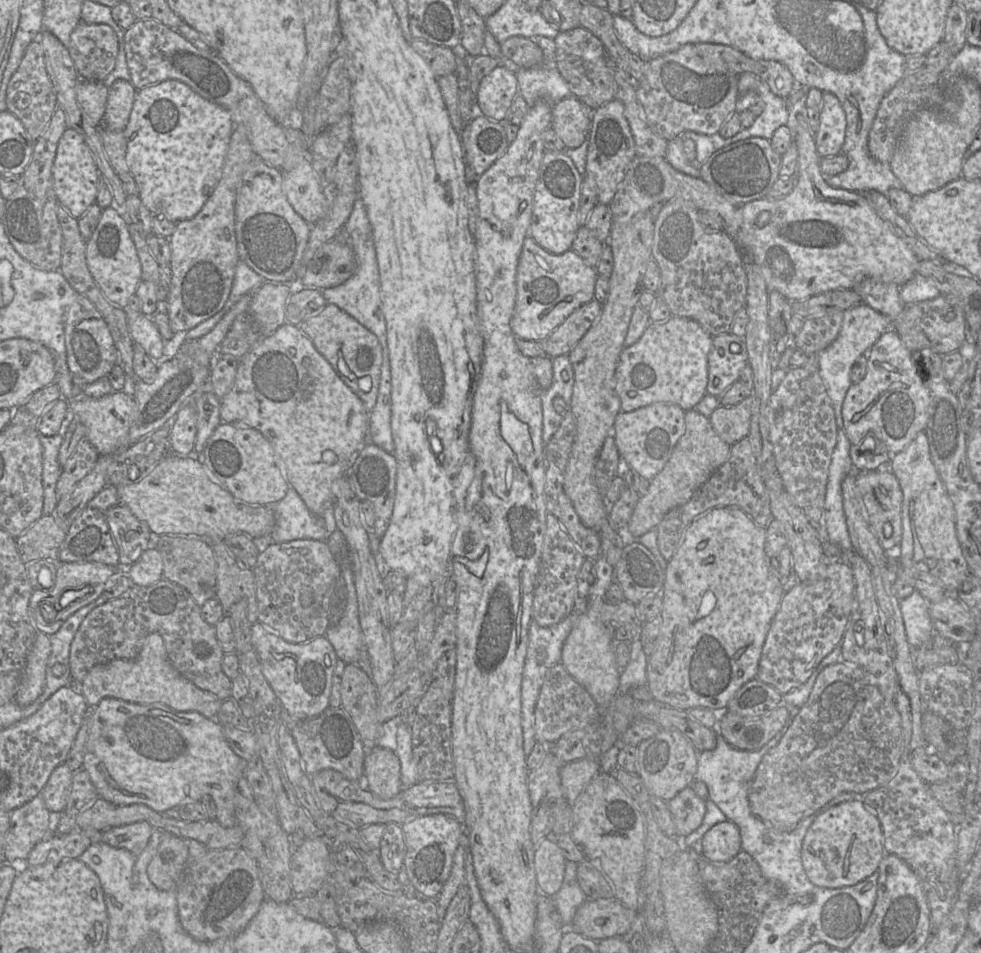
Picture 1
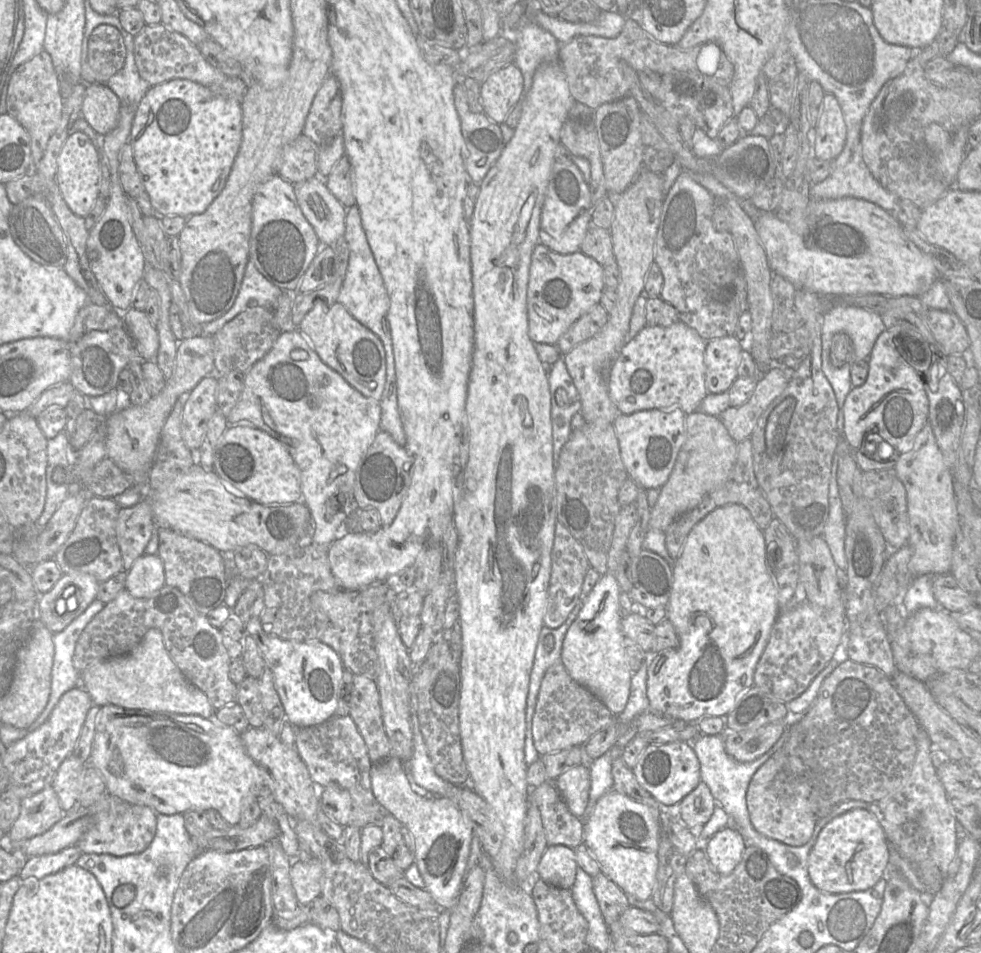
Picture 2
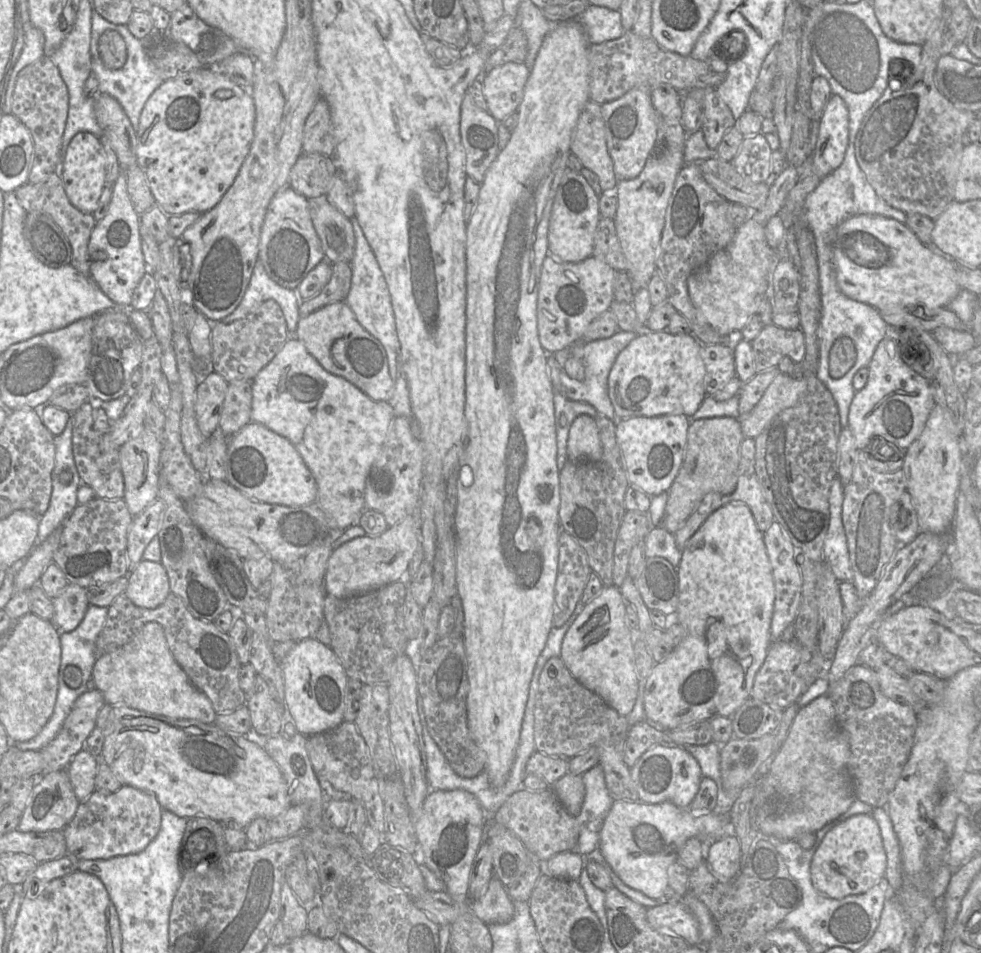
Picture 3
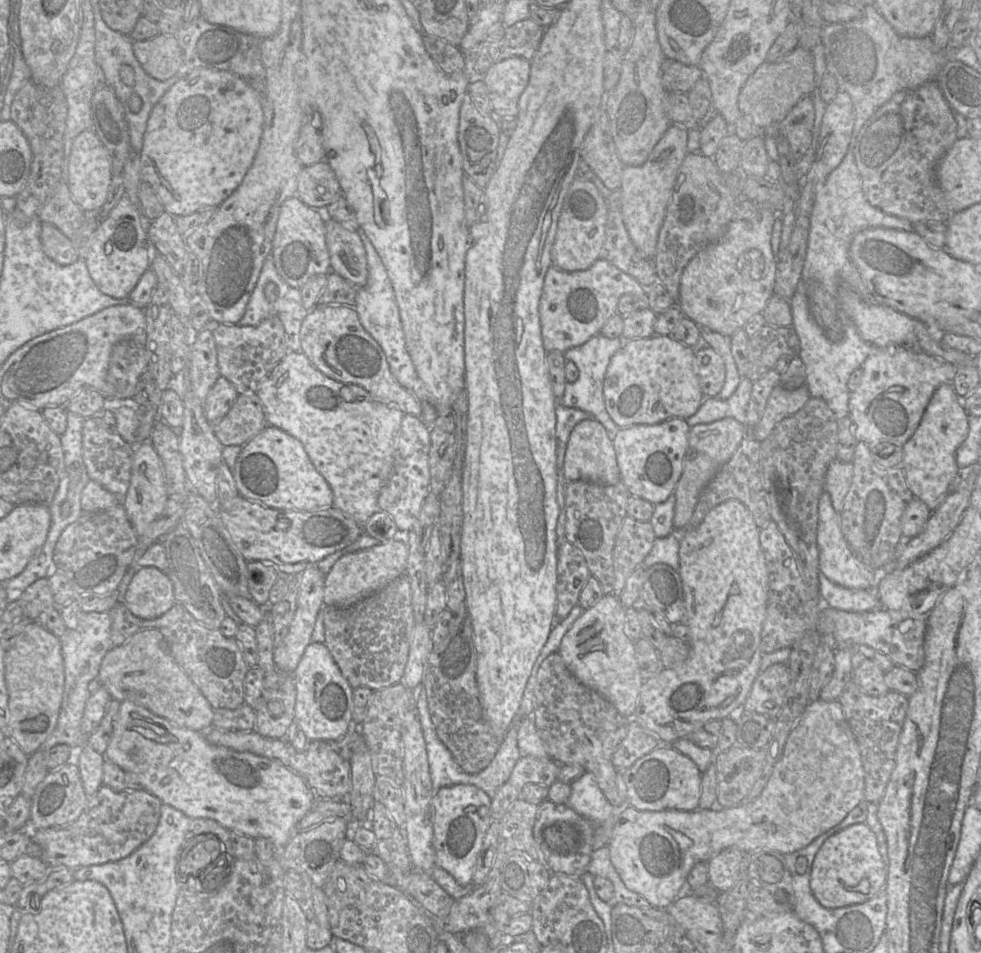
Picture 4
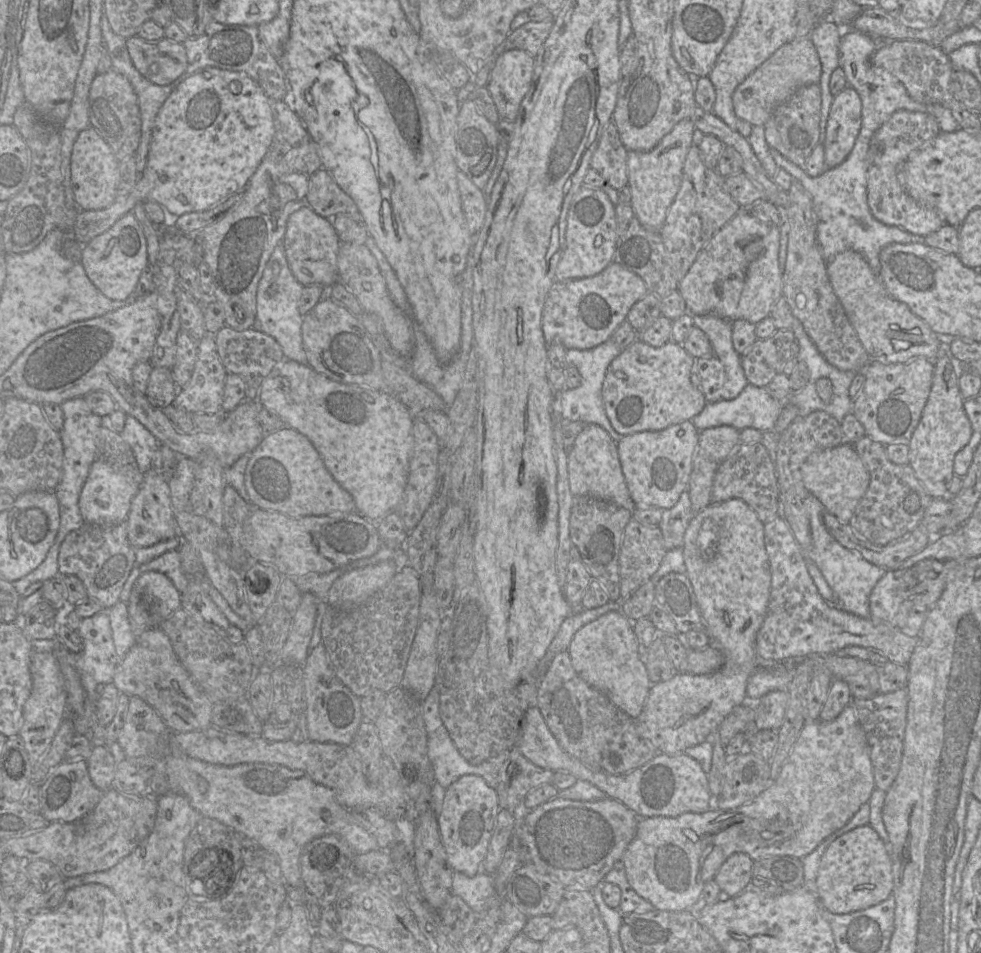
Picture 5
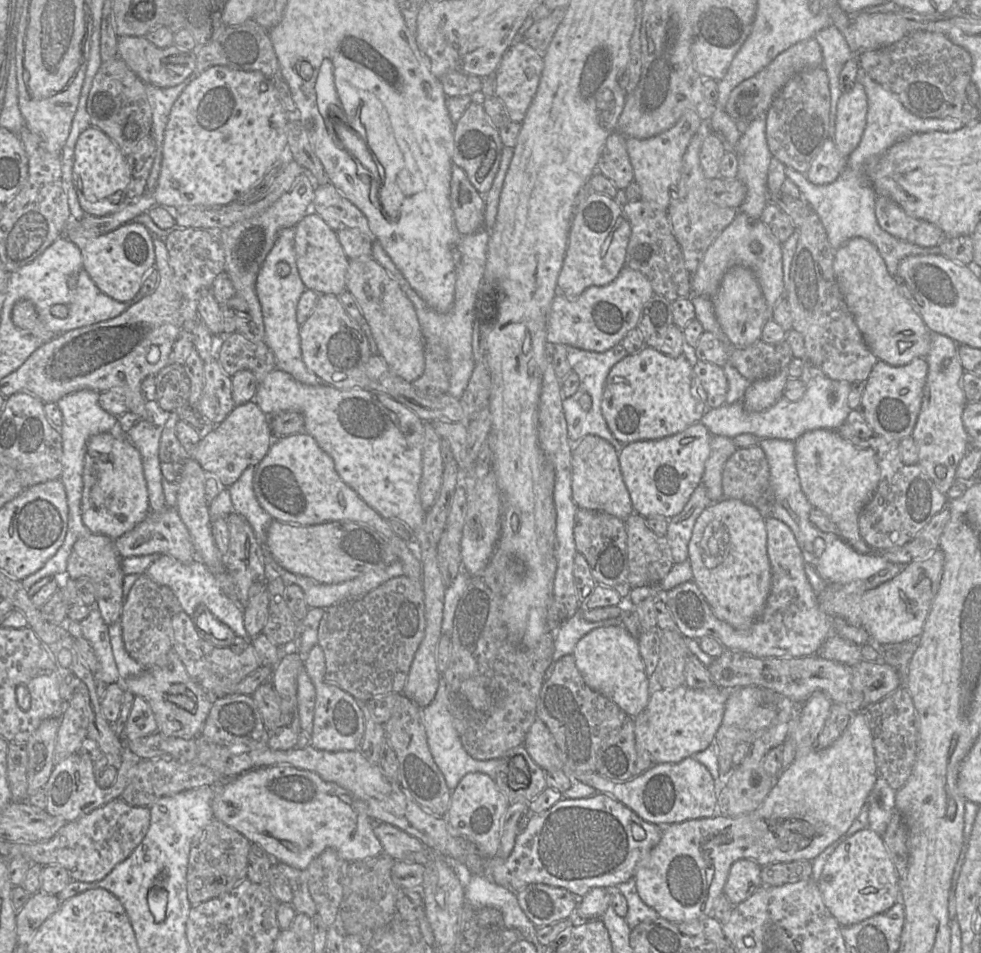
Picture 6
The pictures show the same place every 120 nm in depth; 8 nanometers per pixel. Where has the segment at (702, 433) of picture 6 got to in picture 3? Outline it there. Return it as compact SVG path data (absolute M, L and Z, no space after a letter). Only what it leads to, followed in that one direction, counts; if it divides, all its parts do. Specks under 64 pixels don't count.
M685 414L633 416L618 419L616 438L621 449L629 483L649 496L668 492L682 465L690 418Z

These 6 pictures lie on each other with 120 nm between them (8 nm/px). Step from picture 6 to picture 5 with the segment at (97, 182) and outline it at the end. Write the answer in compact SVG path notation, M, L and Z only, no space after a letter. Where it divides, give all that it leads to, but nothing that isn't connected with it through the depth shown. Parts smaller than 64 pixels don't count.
M89 126L82 130L72 149L71 182L75 202L80 210L100 210L117 198L120 161L98 131Z

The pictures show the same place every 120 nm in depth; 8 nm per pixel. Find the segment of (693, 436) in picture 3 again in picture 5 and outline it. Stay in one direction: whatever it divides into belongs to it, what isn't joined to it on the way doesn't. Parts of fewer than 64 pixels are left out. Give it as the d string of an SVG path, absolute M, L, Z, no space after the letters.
M718 426L699 431L687 488L694 514L711 503L715 473L739 444L743 444L740 442L740 432L731 426Z

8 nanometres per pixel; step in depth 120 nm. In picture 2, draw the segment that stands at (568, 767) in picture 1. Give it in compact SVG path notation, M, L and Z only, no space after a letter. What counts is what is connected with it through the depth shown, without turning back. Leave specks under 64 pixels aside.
M576 765L568 768L554 780L569 811L581 818L586 808L590 789L589 765Z

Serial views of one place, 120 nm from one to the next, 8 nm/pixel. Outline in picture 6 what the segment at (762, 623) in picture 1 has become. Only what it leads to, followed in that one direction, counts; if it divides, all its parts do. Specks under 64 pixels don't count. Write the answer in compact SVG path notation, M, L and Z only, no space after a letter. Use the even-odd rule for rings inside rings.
M721 498L701 512L688 544L692 580L714 615L739 630L749 629L761 616L770 592L765 518L750 504ZM681 685L673 689L654 688L644 710L634 718L636 749L646 753L652 765L678 763L714 743L730 691L736 688L712 686L692 689Z

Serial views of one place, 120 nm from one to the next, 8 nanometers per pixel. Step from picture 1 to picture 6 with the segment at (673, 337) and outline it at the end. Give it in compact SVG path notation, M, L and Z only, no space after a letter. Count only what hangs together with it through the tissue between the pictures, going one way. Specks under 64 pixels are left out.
M649 346L617 362L606 378L602 398L602 413L615 438L623 444L659 439L700 422L708 407L691 391L692 364L686 353L670 357Z

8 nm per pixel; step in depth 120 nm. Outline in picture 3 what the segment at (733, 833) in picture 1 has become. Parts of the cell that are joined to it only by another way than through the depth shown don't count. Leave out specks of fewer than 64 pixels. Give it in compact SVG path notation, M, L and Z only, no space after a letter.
M734 834L717 839L706 859L712 873L720 882L733 880L741 869L741 847Z

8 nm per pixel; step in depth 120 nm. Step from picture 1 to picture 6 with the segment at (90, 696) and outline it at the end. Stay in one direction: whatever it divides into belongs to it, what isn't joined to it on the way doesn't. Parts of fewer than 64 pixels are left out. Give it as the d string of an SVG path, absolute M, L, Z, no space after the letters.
M173 648L168 652L167 663L164 666L146 669L141 674L123 680L121 683L125 691L131 692L134 696L143 697L149 703L157 723L157 731L170 737L190 739L198 736L206 722L214 700L189 676L181 659Z

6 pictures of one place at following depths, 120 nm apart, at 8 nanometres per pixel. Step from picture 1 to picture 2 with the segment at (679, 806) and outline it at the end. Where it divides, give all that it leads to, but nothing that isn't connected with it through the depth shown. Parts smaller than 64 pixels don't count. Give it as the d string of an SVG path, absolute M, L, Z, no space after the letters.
M700 781L696 788L679 802L679 805L680 821L688 829L691 829L708 822L716 805L716 799L709 787Z

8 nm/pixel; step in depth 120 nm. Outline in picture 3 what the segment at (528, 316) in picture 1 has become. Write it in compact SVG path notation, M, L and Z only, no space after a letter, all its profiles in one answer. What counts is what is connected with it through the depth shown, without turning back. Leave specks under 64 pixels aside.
M551 254L545 257L539 279L537 329L540 344L547 353L572 347L582 338L588 325L609 310L614 300L615 272L594 256L577 263L562 262Z

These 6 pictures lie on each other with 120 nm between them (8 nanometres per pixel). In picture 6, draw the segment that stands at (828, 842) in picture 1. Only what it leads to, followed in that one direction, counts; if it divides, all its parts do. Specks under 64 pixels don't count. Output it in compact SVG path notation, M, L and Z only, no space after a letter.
M866 827L855 832L828 857L818 886L825 906L841 926L862 922L900 901L900 879L878 833Z

